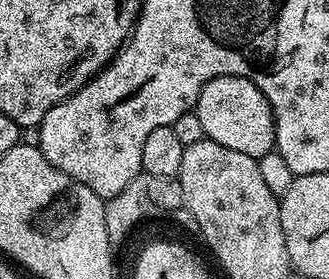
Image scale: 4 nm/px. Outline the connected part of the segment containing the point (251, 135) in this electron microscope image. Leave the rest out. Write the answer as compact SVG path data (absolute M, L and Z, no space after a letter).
M243 76L212 78L200 90L197 114L204 125L204 137L231 150L255 158L275 151L274 111L264 94L251 80Z

